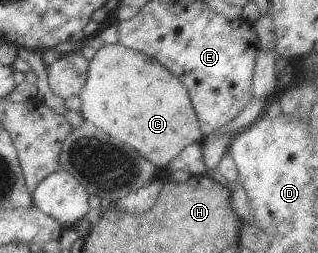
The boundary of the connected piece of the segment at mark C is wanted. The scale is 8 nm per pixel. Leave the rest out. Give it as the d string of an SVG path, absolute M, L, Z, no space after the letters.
M103 44L95 51L90 61L79 51L61 54L60 58L46 66L47 83L54 95L60 99L77 96L80 99L79 113L86 121L92 121L106 135L129 145L138 155L148 159L159 170L168 165L168 169L186 171L192 176L204 176L204 162L201 142L204 138L199 129L188 92L179 79L176 79L158 61L140 53L116 44Z

